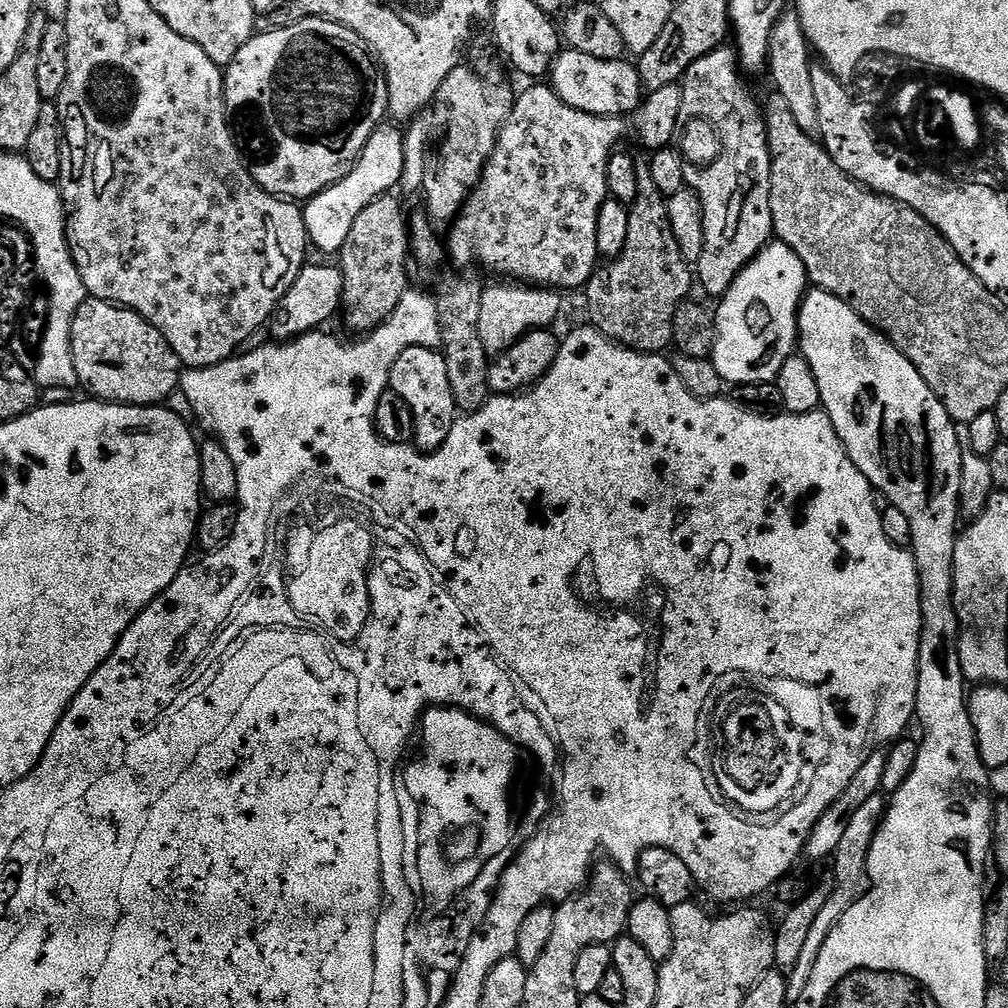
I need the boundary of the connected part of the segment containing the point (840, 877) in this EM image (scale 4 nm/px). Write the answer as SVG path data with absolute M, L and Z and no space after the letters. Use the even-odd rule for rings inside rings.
M875 796L857 810L853 820L848 824L835 857L831 861L836 880L834 879L832 884L830 898L826 898L826 906L818 910L818 919L813 923L810 934L806 938L802 955L786 976L788 982L786 998L789 1005L796 1005L798 998L802 998L802 990L806 990L806 982L810 982L810 974L814 974L814 962L818 962L818 954L822 954L822 946L826 946L826 938L830 938L830 930L834 930L834 926L842 922L842 914L846 914L846 910L850 910L850 906L854 906L854 902L858 902L868 892L868 855L870 846L880 829L880 823L884 820L885 811L885 797Z

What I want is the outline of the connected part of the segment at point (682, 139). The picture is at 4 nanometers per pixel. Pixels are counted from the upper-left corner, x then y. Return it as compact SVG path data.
M725 46L698 58L698 62L686 70L680 89L682 110L678 114L678 151L686 170L686 185L698 194L702 202L706 230L706 246L702 246L702 258L694 265L694 272L699 287L701 284L713 298L724 296L726 290L730 290L738 273L774 236L770 210L772 159L768 153L768 131L761 105L760 108L756 105L743 79L735 51Z

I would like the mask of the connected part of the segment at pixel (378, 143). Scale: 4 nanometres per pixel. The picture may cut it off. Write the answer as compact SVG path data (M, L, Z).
M381 124L372 132L362 154L347 175L303 205L303 224L306 226L309 243L315 249L317 247L322 252L339 253L354 226L354 218L370 202L387 195L399 185L405 168L404 135L401 129L397 129L397 125L389 125Z

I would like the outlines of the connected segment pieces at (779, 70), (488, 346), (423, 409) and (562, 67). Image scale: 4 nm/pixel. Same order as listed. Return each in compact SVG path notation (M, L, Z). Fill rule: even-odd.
M786 10L770 34L770 54L768 55L767 75L772 75L775 95L780 96L790 106L794 122L802 126L807 136L816 138L820 135L818 126L818 102L814 99L814 82L810 78L814 63L814 53L802 30L800 16L794 10Z
M496 282L500 284L488 284L482 294L482 311L478 314L478 338L482 338L482 346L487 350L489 357L501 356L510 346L514 346L528 332L548 330L552 323L560 316L564 308L564 300L559 291L551 288L537 288L521 284L519 282Z
M419 346L401 347L396 354L394 366L388 372L388 386L391 391L406 402L414 420L414 444L422 452L436 452L446 442L450 430L456 425L458 409L454 394L450 391L450 377L446 375L443 351Z
M564 50L552 63L550 87L566 106L574 106L574 110L605 118L624 118L635 113L642 103L639 67L628 63L627 59L603 60L590 54Z

